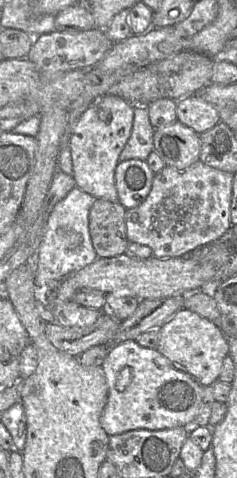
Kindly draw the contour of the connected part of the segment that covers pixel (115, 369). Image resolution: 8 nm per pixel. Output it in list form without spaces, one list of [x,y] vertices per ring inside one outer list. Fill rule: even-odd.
[[[127,340],[110,347],[101,367],[107,381],[108,396],[100,423],[109,436],[136,429],[161,430],[194,424],[203,400],[202,385],[176,369],[157,349],[142,347],[135,340]]]

